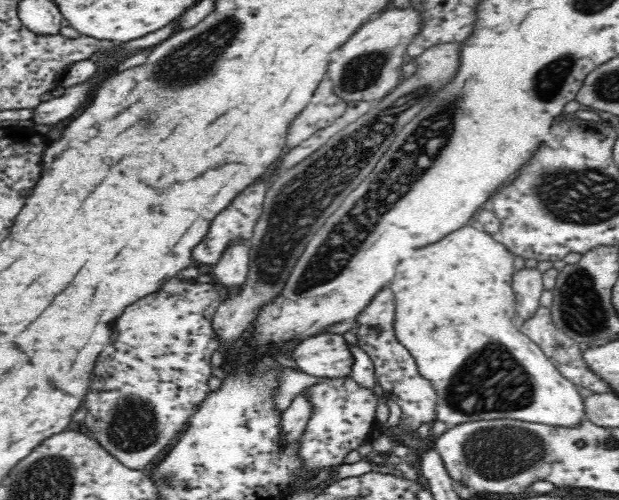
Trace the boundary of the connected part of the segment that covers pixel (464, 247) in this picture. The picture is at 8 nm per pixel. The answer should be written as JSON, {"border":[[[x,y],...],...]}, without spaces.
{"border":[[[463,227],[447,235],[447,239],[441,239],[439,243],[431,247],[417,249],[397,271],[395,279],[391,281],[391,289],[395,293],[395,303],[397,311],[394,317],[394,334],[409,351],[409,354],[416,362],[419,375],[423,376],[431,383],[431,387],[436,393],[435,419],[445,423],[447,428],[463,423],[473,423],[473,421],[487,421],[493,419],[515,419],[527,423],[544,423],[548,426],[574,426],[583,420],[584,407],[582,397],[577,391],[577,386],[569,381],[557,370],[554,363],[543,354],[543,350],[532,342],[521,330],[520,320],[516,310],[516,299],[512,290],[512,279],[515,271],[513,266],[513,256],[501,242],[487,232],[481,232],[473,227]]]}

